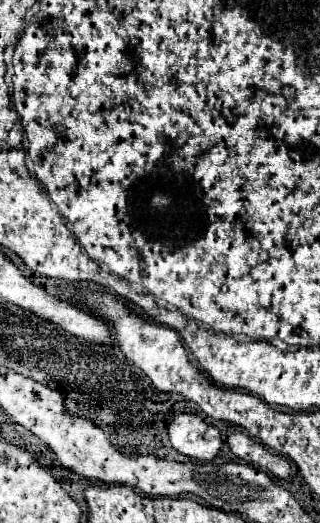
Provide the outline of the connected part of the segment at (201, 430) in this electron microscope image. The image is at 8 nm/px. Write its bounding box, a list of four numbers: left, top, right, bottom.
[168,413,224,461]

